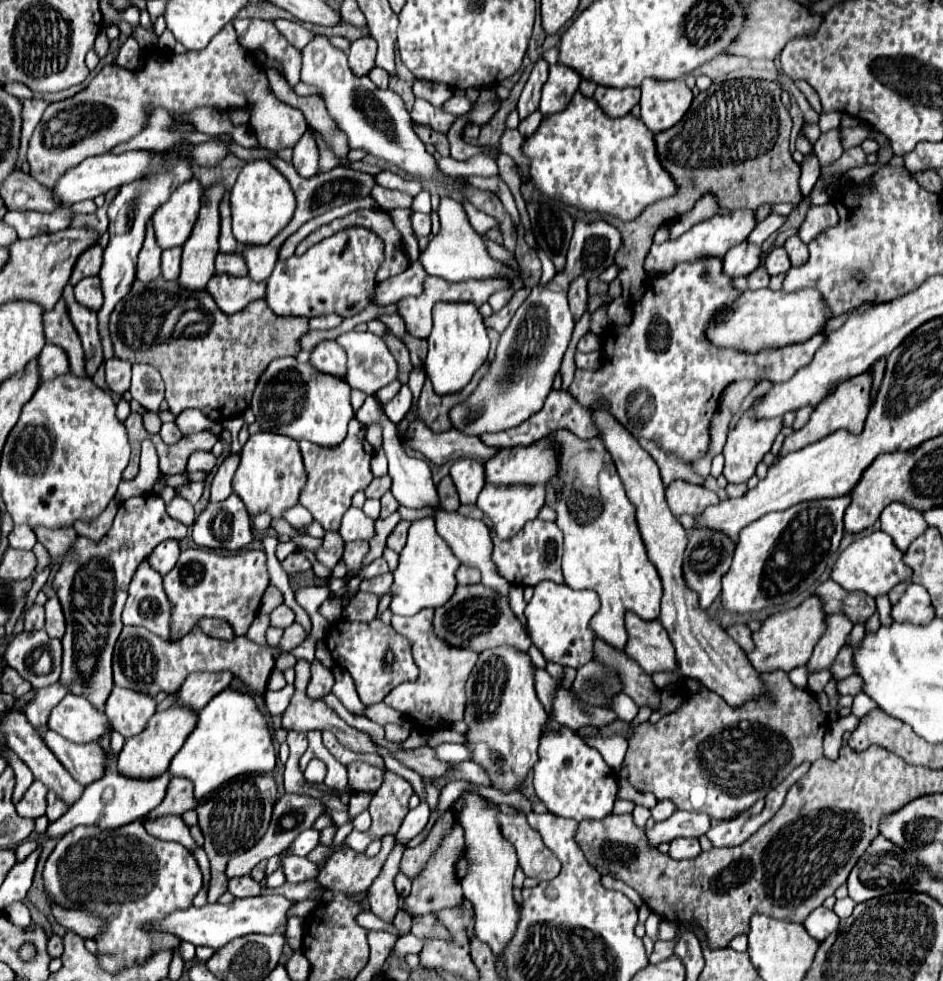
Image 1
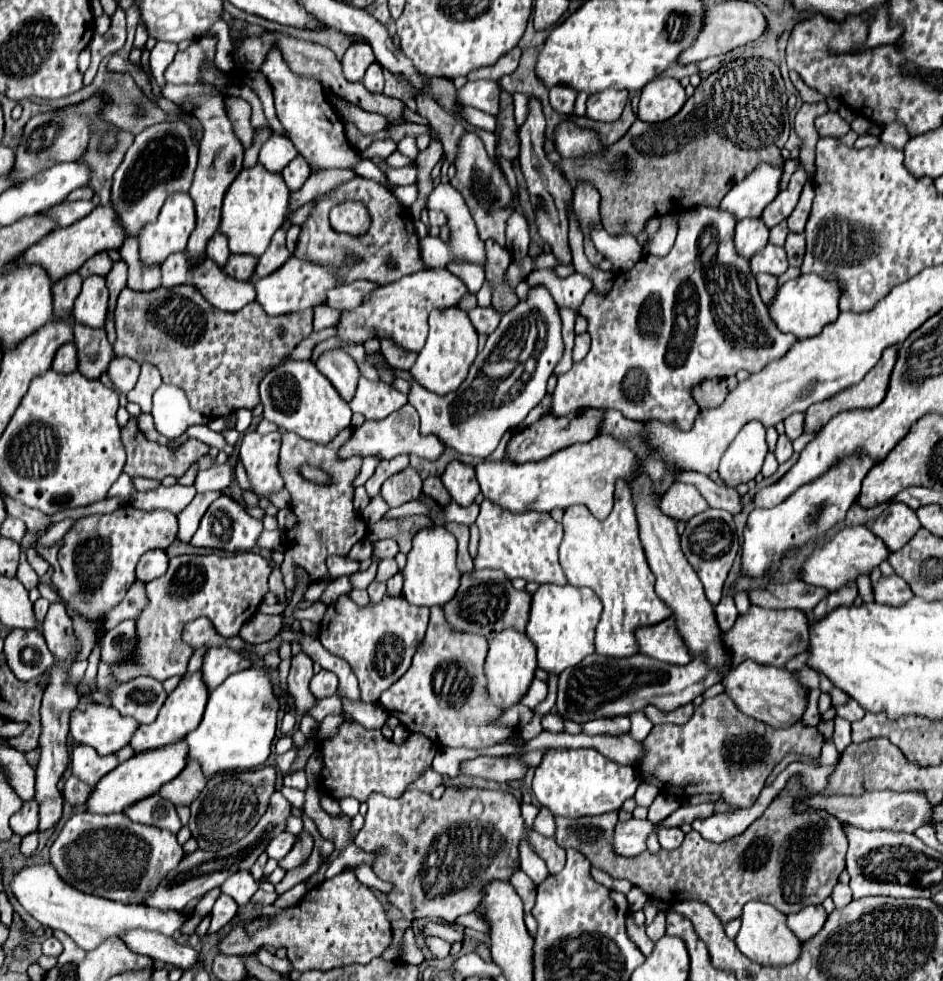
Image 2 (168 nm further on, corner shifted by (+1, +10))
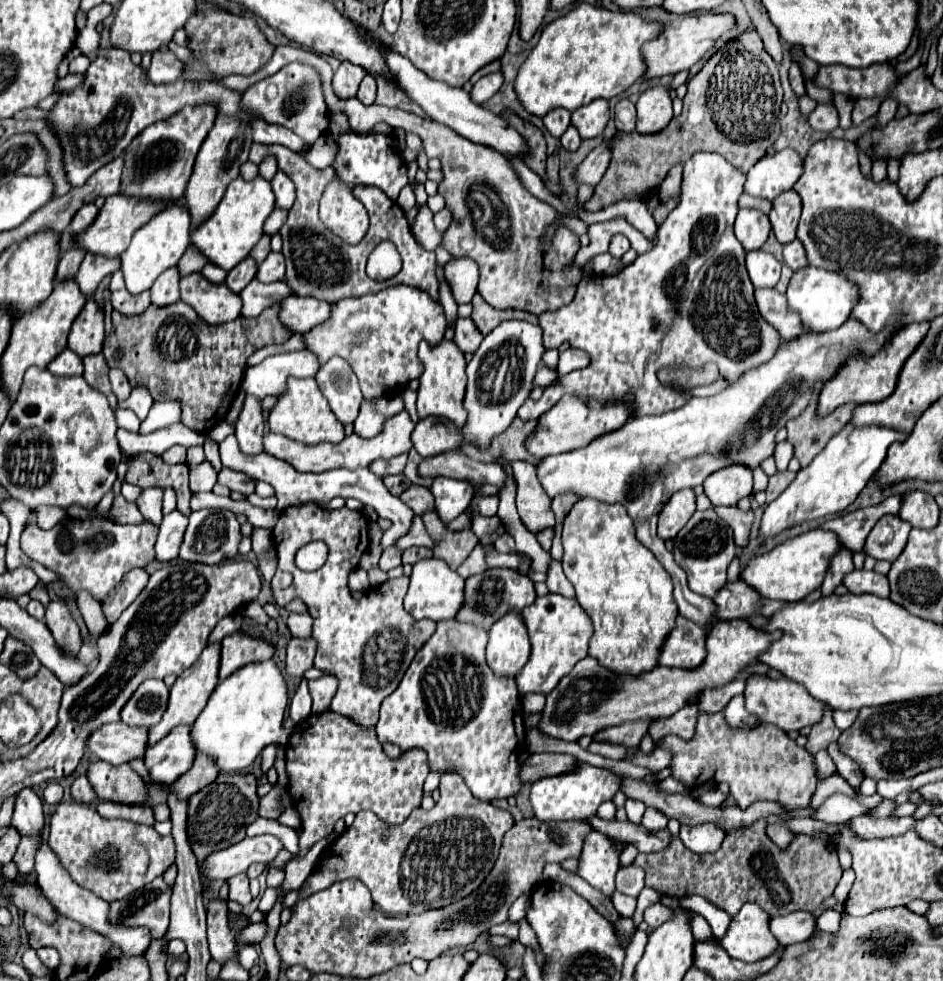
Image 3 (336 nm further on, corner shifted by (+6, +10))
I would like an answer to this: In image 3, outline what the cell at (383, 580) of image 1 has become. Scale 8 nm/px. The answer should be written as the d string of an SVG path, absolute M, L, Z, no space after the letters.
M387 547L387 549L383 551L383 555L381 555L379 567L381 567L383 571L389 571L389 569L393 569L393 567L399 567L399 565L401 565L401 555L403 555L403 551L401 551L399 547Z

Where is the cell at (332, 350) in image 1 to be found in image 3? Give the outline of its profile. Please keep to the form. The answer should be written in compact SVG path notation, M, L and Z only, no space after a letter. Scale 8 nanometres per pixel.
M333 357L317 371L315 379L319 383L321 393L327 397L337 421L343 427L353 423L359 415L363 395L351 367L347 367L343 359Z

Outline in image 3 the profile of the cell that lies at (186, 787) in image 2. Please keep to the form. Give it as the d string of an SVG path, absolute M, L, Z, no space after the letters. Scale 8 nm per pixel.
M197 753L193 767L185 775L181 775L169 789L175 791L175 795L179 795L179 799L189 799L197 791L201 791L203 787L213 783L217 779L217 775L219 775L219 769L217 769L215 761L209 755Z

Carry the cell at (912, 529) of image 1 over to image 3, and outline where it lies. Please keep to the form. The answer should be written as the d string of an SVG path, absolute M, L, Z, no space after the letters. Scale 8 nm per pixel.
M885 515L883 519L877 521L873 531L867 537L865 543L865 553L871 555L873 559L883 559L893 563L901 551L907 545L911 525L897 515Z

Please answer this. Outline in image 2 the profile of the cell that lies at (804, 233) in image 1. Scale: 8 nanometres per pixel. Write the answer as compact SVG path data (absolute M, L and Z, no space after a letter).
M806 183L796 209L788 217L788 229L790 231L794 231L794 233L802 233L804 231L804 225L806 225L806 221L810 217L810 209L812 209L812 199L814 199L814 187L810 183Z

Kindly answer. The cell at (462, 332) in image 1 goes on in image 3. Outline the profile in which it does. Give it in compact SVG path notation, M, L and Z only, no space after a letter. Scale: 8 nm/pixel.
M441 341L437 347L429 347L427 343L419 343L419 361L423 363L425 371L419 377L419 391L417 391L417 413L419 419L425 417L441 417L457 425L461 429L467 421L467 411L463 409L463 397L465 397L465 357L463 353L453 345L453 341Z

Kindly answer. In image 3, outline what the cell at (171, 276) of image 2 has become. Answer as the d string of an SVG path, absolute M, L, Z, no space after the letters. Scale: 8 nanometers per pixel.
M175 267L163 271L151 287L151 305L167 307L179 301L179 273Z

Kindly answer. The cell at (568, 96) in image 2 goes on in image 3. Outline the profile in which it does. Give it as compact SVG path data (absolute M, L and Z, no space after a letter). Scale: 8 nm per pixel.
M553 111L551 115L547 115L547 119L543 119L543 123L545 123L545 127L547 127L547 131L553 135L553 137L561 137L565 131L567 131L567 127L569 127L569 123L571 123L571 113L567 113L567 111Z

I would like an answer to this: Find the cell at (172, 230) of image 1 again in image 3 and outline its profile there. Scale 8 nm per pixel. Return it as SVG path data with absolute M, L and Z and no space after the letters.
M171 205L167 211L161 211L151 219L143 229L133 235L131 245L121 255L121 271L125 279L125 287L131 295L147 291L155 279L169 267L175 267L185 249L189 247L189 211L185 207Z

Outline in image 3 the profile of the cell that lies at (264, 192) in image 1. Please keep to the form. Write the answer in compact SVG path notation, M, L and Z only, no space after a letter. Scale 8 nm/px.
M237 177L229 183L221 203L211 213L211 217L207 217L201 225L191 229L191 243L209 263L225 271L231 271L239 261L243 261L249 255L249 251L261 239L263 223L271 215L273 207L275 207L275 195L271 191L269 181L265 181L263 177L257 177L253 181Z

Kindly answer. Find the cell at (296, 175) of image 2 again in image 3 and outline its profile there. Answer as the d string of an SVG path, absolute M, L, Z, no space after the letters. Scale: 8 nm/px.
M283 171L275 173L275 177L271 179L271 189L275 193L275 207L279 207L279 209L293 207L295 185L291 183L291 179L287 179L287 175L283 175Z

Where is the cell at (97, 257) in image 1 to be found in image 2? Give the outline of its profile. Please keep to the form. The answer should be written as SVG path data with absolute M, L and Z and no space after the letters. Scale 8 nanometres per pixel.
M96 253L92 255L80 269L78 269L78 275L80 277L88 277L88 275L106 275L112 267L112 259L108 257L108 253Z

